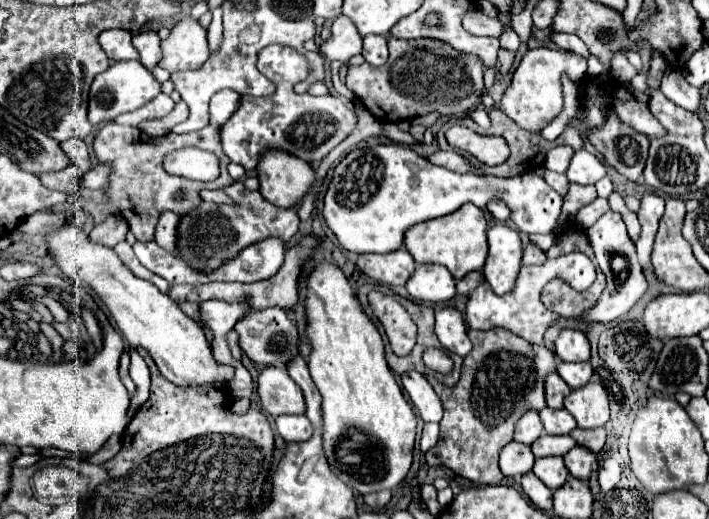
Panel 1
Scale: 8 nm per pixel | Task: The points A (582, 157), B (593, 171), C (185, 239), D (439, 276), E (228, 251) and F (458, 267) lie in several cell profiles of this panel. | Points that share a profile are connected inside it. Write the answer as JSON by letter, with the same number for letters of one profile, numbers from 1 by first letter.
{"A":1,"B":1,"C":2,"D":3,"E":2,"F":4}

